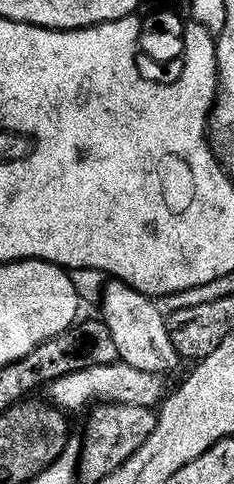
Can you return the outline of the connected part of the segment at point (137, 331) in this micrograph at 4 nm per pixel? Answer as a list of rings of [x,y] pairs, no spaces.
[[[110,279],[107,280],[100,302],[100,317],[106,322],[112,335],[112,343],[116,343],[121,364],[136,367],[136,371],[167,375],[166,373],[172,372],[180,364],[180,358],[176,347],[172,347],[166,317],[154,305],[157,304],[140,291],[128,287],[123,281]]]

